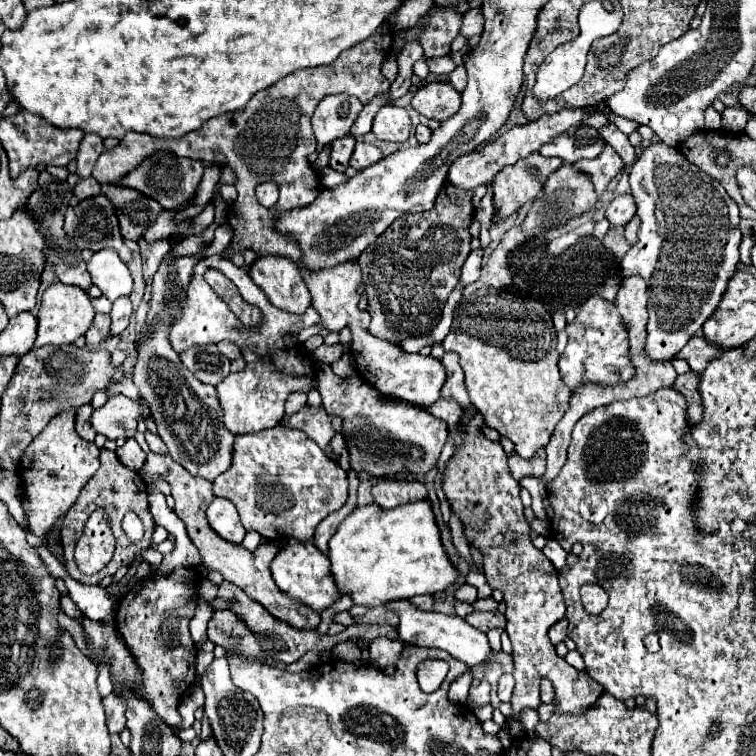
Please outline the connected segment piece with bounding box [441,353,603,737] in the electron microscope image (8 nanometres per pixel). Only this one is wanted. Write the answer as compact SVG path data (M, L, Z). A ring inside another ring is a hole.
M445 353L445 385L441 387L441 397L455 399L463 411L473 409L473 417L467 423L457 423L451 429L451 437L455 441L453 455L445 463L443 471L443 493L449 501L453 513L459 515L465 537L469 545L477 547L483 553L483 573L491 589L499 589L505 595L507 605L507 635L511 639L512 659L515 669L515 691L513 691L513 723L509 725L509 733L519 737L525 733L519 723L519 713L527 707L537 709L539 701L539 681L547 677L555 687L557 709L561 713L583 713L589 709L603 693L603 687L595 683L585 671L575 671L565 659L555 653L553 643L547 637L547 631L553 623L563 619L565 601L561 587L557 583L557 571L551 561L531 543L531 527L523 517L523 503L519 499L519 483L513 479L507 467L507 455L499 441L489 441L483 435L483 417L479 409L473 407L467 389L463 385L463 369L459 365L457 353Z

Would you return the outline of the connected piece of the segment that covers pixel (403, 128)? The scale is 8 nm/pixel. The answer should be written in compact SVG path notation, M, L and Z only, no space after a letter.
M385 105L379 109L373 121L373 135L383 141L407 141L411 131L409 113L397 105Z

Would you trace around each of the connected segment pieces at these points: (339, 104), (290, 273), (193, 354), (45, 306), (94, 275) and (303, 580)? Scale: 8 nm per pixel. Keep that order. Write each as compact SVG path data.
M347 93L323 97L311 117L317 143L327 145L339 137L345 137L361 109L363 103Z
M259 257L249 275L265 291L267 299L283 311L303 315L311 305L309 289L297 265L285 257Z
M193 345L179 353L181 363L203 383L217 385L229 375L231 361L219 353L217 345Z
M53 283L45 289L41 303L39 303L39 329L37 329L37 339L35 347L43 345L67 345L73 343L77 337L83 337L85 331L89 329L91 321L95 317L95 309L91 305L89 295L75 285L65 285L65 283Z
M113 249L97 251L87 263L87 271L91 275L93 285L97 285L109 301L115 301L117 297L131 293L131 273Z
M295 537L287 539L285 545L275 555L275 559L271 561L271 573L273 573L277 587L285 595L303 601L317 613L329 609L337 601L337 585L329 573L329 567L331 567L331 563L329 563L327 555L321 553L313 541L297 541Z

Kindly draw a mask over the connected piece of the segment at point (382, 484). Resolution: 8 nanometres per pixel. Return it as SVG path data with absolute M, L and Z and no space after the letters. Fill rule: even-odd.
M379 479L379 483L373 487L373 499L383 509L393 509L403 503L421 501L427 499L427 489L419 481L387 481Z

